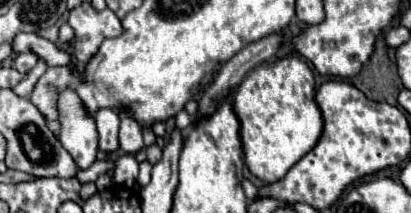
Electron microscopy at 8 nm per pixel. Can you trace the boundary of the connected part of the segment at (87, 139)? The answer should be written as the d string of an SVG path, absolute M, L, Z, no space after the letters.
M66 89L62 99L58 101L62 135L60 143L70 153L78 169L88 169L96 161L98 153L98 133L94 127L94 117L82 111L82 103L78 103L78 95L74 89Z

